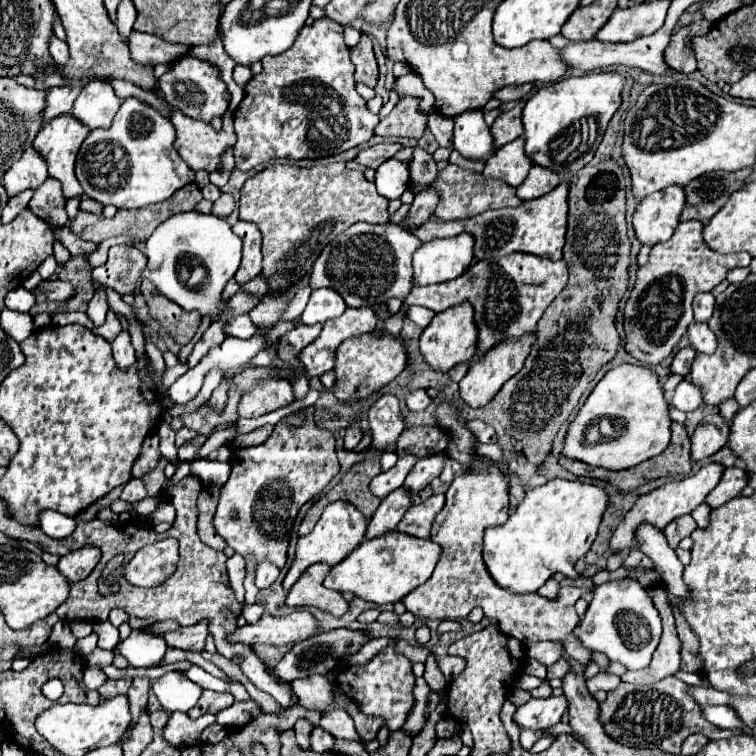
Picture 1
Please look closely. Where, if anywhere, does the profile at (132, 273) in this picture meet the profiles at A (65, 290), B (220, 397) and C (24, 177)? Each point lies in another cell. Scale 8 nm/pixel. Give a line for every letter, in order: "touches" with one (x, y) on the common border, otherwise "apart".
A: apart
B: apart
C: apart

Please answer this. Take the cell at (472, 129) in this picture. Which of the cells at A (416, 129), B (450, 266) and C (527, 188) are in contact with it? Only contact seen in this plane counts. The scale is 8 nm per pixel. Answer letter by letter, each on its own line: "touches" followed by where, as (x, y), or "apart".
A: apart
B: apart
C: apart

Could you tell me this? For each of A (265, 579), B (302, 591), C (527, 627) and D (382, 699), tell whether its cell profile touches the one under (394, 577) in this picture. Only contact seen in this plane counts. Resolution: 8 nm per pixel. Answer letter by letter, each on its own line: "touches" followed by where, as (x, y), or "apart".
A: apart
B: touches (328, 587)
C: touches (432, 571)
D: apart

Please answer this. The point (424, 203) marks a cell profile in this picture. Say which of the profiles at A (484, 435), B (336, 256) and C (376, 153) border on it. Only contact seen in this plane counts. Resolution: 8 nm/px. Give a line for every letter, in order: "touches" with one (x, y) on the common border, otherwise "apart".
A: apart
B: touches (406, 227)
C: apart

